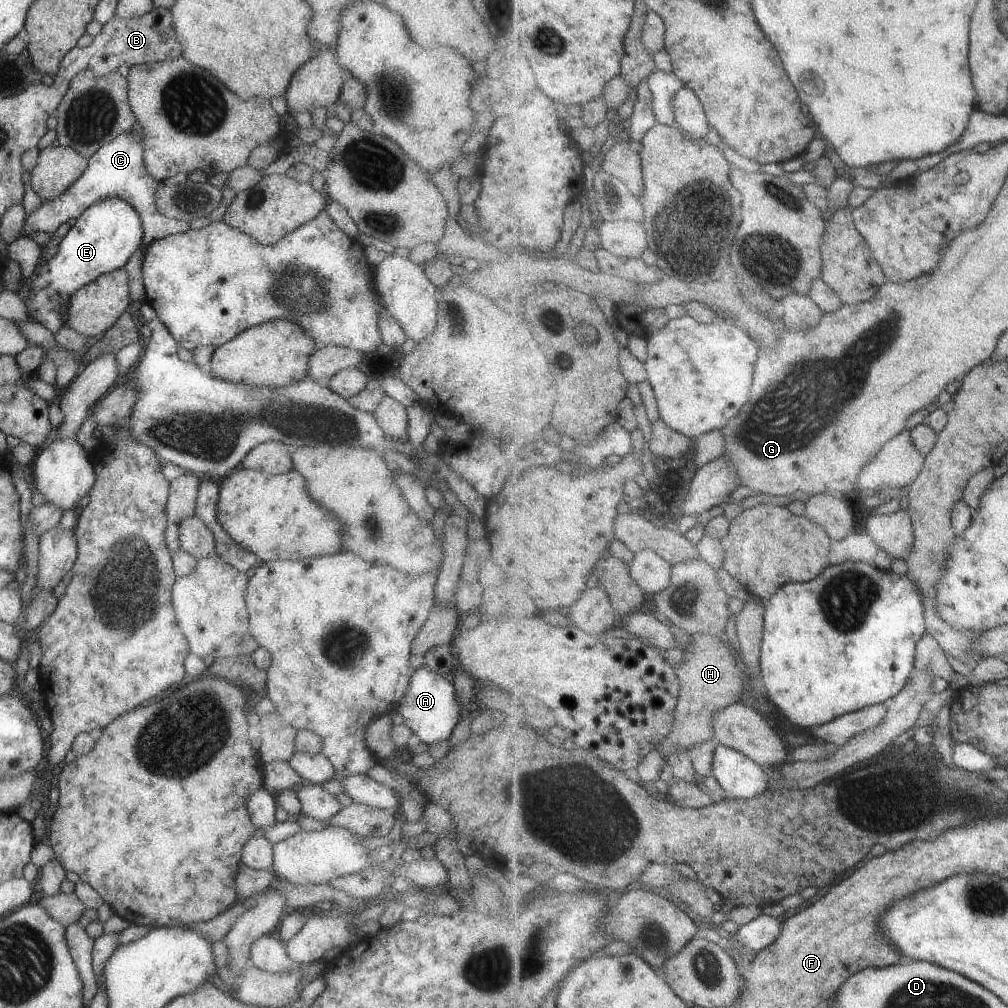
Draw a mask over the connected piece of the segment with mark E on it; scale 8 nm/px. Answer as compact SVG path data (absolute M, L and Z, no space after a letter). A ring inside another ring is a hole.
M107 197L99 202L94 202L75 219L75 224L69 227L67 234L59 237L57 248L50 258L41 259L25 283L19 281L20 288L16 294L24 302L33 320L54 335L63 326L60 314L66 310L71 294L90 280L97 278L101 273L123 267L129 260L129 256L139 248L144 232L145 228L141 224L137 211L122 198Z

